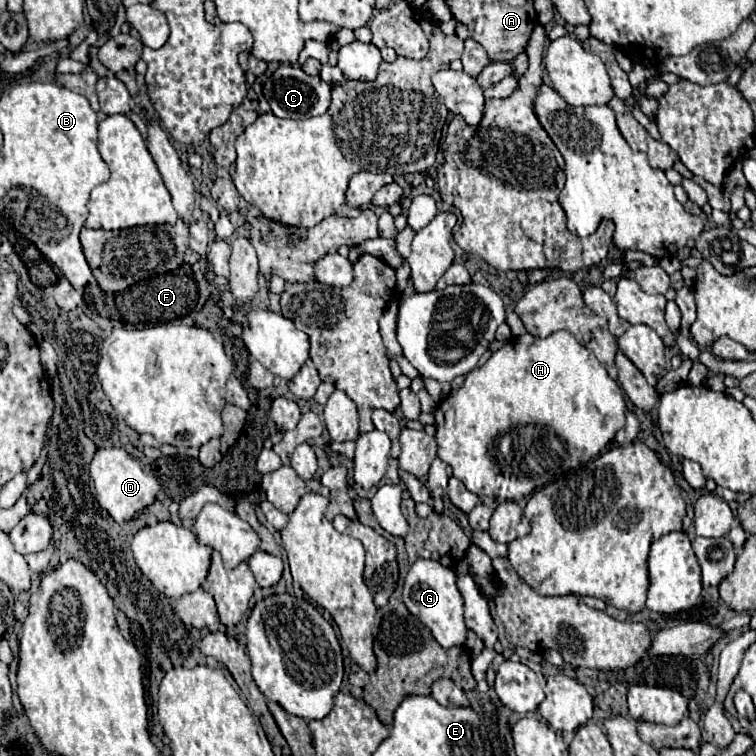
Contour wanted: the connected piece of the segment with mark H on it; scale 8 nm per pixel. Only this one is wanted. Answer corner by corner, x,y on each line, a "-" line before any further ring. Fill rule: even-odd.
556,331
546,339
538,339
532,337
528,333
520,335
520,337
512,337
508,339
508,345
504,345
502,349
498,349
482,367
472,369
464,383
458,389
452,389
450,395
438,405
436,411
436,443
438,443
438,457
448,463
454,471
454,475
466,485
468,491
476,493
478,497
486,495
486,497
494,497
496,501
520,501
528,495
532,495
536,489
548,485
550,481
554,481
560,473
568,471
568,469
576,469
582,463
598,457
598,453
614,439
614,433
624,427
626,423
626,403
620,391
620,385
608,377
606,369
600,365
600,361
594,357
594,353
590,353
584,345
580,345
572,333
568,331

